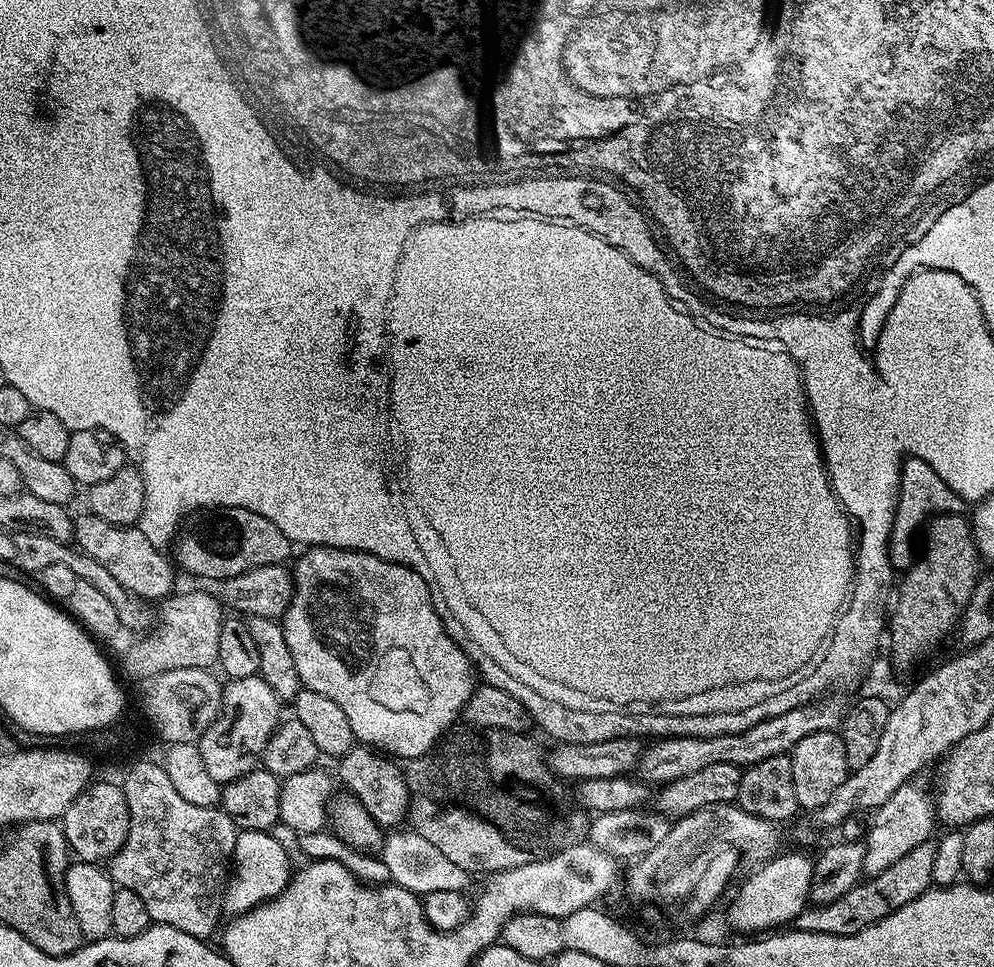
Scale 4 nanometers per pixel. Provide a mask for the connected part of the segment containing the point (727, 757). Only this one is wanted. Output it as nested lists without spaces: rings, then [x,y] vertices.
[[[821,699],[809,702],[800,708],[792,708],[777,716],[766,718],[754,726],[734,734],[721,736],[666,736],[643,749],[640,761],[634,765],[634,772],[639,779],[649,786],[663,786],[678,778],[687,778],[703,770],[705,766],[714,766],[718,762],[730,762],[742,770],[754,766],[758,762],[766,762],[766,758],[783,756],[791,753],[793,746],[802,742],[806,734],[815,732],[831,732],[839,729],[846,711],[846,704],[840,700]]]

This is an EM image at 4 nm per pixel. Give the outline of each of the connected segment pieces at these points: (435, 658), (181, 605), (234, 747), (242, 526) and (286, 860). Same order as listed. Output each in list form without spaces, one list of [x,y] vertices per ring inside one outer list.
[[[309,547],[300,557],[295,557],[296,565],[291,565],[292,601],[284,611],[282,623],[286,634],[286,646],[290,646],[290,654],[294,658],[294,666],[298,666],[298,678],[303,687],[318,690],[318,694],[326,694],[346,710],[350,718],[350,730],[354,730],[357,741],[361,745],[371,746],[392,758],[401,756],[404,762],[414,760],[417,756],[424,756],[436,746],[436,741],[453,727],[457,719],[461,719],[466,702],[470,694],[478,686],[478,676],[474,671],[472,660],[450,638],[444,629],[442,618],[432,605],[432,595],[426,582],[412,568],[405,564],[392,564],[388,560],[378,558],[374,554],[365,552],[351,552],[345,548],[317,548]]]
[[[179,592],[159,601],[160,621],[156,620],[151,631],[141,635],[137,644],[130,645],[124,656],[125,674],[139,682],[166,670],[211,669],[218,661],[218,638],[226,618],[221,601],[213,593],[212,597],[208,592]]]
[[[258,674],[250,678],[229,679],[223,689],[222,714],[200,735],[198,741],[206,771],[221,786],[241,780],[258,767],[270,738],[282,723],[282,702]]]
[[[226,508],[217,516],[220,517],[216,520],[216,532],[184,530],[174,541],[175,563],[181,569],[184,567],[190,575],[223,582],[258,566],[284,564],[287,556],[293,555],[292,541],[282,534],[282,530],[278,530],[278,526],[274,526],[274,522],[270,522],[270,518],[262,518],[262,514],[241,508]]]
[[[237,831],[228,886],[224,890],[223,911],[228,914],[249,912],[267,900],[272,900],[287,886],[294,867],[286,850],[274,840],[271,832]]]

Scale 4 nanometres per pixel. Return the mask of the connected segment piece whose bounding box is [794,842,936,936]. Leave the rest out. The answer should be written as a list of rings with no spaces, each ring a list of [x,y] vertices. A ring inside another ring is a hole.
[[[935,843],[919,844],[903,858],[898,858],[894,866],[886,866],[882,874],[861,879],[845,896],[829,904],[808,906],[800,912],[794,921],[795,931],[834,934],[835,936],[853,936],[876,924],[882,918],[902,910],[906,902],[914,902],[923,892],[933,887]]]

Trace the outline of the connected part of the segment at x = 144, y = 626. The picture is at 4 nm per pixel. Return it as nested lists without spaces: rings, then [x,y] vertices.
[[[17,532],[15,533],[14,539],[16,542],[15,567],[20,567],[24,572],[38,574],[42,570],[46,570],[46,566],[54,566],[56,564],[66,566],[76,575],[77,580],[90,582],[90,586],[95,586],[105,598],[110,598],[110,602],[114,602],[114,610],[118,614],[118,622],[125,633],[134,630],[144,632],[149,629],[152,620],[152,617],[150,618],[148,614],[149,605],[141,599],[140,596],[135,595],[126,589],[125,586],[122,586],[121,583],[106,570],[105,566],[102,566],[101,562],[92,558],[90,554],[77,550],[69,543],[55,540],[49,536],[42,536],[37,532]]]

